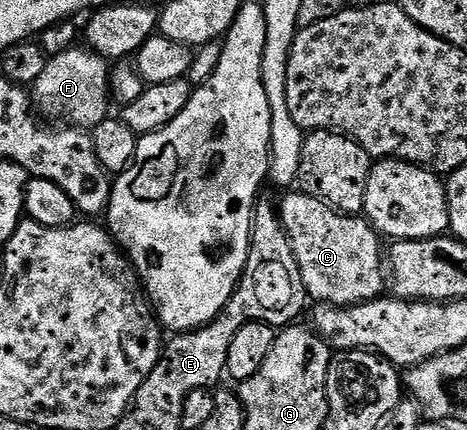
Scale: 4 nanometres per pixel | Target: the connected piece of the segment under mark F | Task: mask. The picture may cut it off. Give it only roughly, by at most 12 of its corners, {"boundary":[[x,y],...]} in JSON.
{"boundary":[[49,58],[32,87],[43,118],[100,124],[112,109],[106,58]]}

